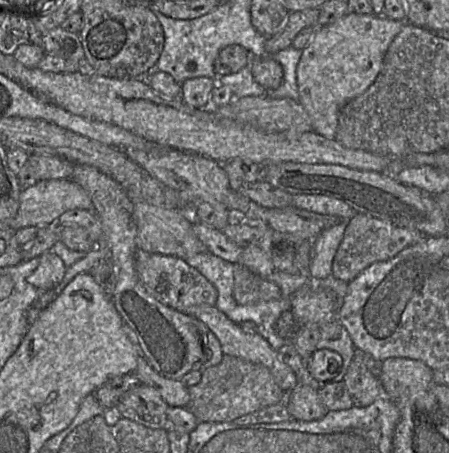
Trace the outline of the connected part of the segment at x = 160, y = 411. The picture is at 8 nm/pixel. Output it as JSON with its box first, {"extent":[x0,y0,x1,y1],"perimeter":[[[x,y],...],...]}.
{"extent":[115,384,168,430],"perimeter":[[[139,384],[122,395],[115,412],[148,428],[168,430],[168,407],[154,388]]]}

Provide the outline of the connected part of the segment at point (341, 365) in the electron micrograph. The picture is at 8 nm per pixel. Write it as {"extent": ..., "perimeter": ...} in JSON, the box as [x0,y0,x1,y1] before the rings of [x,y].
{"extent":[296,320,355,389],"perimeter":[[[334,320],[321,326],[321,337],[316,346],[316,351],[309,357],[302,358],[302,367],[296,374],[299,384],[310,386],[314,389],[323,388],[331,382],[341,382],[355,355],[355,347],[345,327]]]}

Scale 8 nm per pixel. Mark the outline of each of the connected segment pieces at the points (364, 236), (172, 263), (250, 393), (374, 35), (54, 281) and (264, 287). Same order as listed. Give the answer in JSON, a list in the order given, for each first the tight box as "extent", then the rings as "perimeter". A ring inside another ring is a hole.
[{"extent":[331,214,428,282],"perimeter":[[[355,214],[347,221],[343,239],[333,259],[331,276],[350,282],[371,264],[389,260],[406,247],[428,238],[414,230],[398,228],[367,215]]]},{"extent":[135,254,218,311],"perimeter":[[[152,254],[144,261],[135,263],[136,271],[146,291],[161,304],[178,311],[184,311],[193,306],[215,306],[218,292],[197,269],[191,267],[182,258]]]},{"extent":[186,355,285,423],"perimeter":[[[225,355],[219,364],[202,371],[201,380],[188,387],[188,392],[190,401],[186,408],[199,422],[215,423],[232,422],[241,416],[283,402],[285,398],[285,392],[265,366],[231,355]]]},{"extent":[297,12,404,138],"perimeter":[[[348,12],[334,23],[316,28],[297,66],[298,102],[309,115],[313,131],[335,138],[341,109],[376,80],[384,56],[403,25],[404,21],[384,15]]]},{"extent":[27,252,67,294],"perimeter":[[[45,252],[37,259],[41,261],[41,264],[35,274],[28,277],[27,281],[30,282],[30,289],[33,292],[41,294],[61,283],[67,267],[60,257],[51,252]]]},{"extent":[233,263,281,305],"perimeter":[[[235,263],[233,297],[240,305],[251,305],[261,301],[277,300],[281,296],[280,288]]]}]

